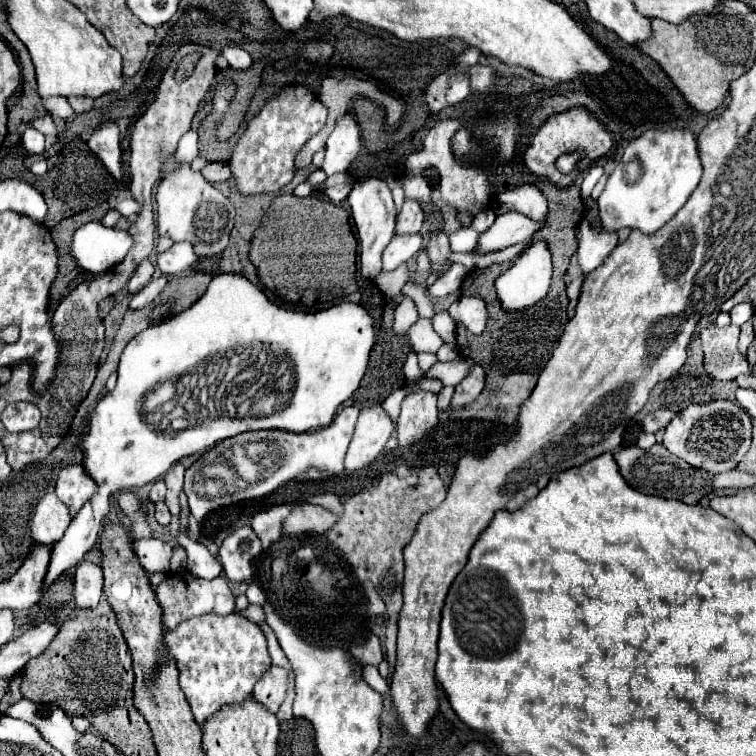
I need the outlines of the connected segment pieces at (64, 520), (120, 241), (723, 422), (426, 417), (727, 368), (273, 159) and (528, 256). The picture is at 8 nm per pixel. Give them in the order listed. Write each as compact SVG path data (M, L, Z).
M49 492L37 504L31 534L37 542L51 546L61 540L69 524L71 524L71 512L53 492Z
M89 222L75 232L71 252L81 268L93 274L103 274L111 266L123 262L133 242L135 240L129 230L107 228L101 222Z
M709 402L709 404L689 404L667 424L663 446L683 458L693 468L707 470L711 474L721 474L737 468L743 454L751 444L751 416L731 402Z
M409 392L401 404L401 414L397 420L399 446L409 446L421 440L437 424L437 394L435 392Z
M707 326L699 334L705 352L705 370L719 380L735 380L739 374L751 374L753 366L739 354L739 326Z
M287 86L249 122L231 156L231 174L241 194L277 192L295 176L295 156L327 122L327 108L305 86Z
M541 240L531 242L495 282L503 308L521 310L541 300L549 292L551 270L551 256L545 256Z

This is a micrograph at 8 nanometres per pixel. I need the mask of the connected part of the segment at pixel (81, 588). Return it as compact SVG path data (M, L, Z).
M83 560L77 564L75 572L75 606L77 608L91 608L99 606L103 592L103 572L97 564Z

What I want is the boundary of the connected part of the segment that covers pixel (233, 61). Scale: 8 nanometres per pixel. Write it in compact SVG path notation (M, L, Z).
M239 46L225 48L225 50L223 50L223 56L225 56L227 62L231 64L231 68L243 70L243 68L249 68L249 66L251 66L251 56L249 56L243 48L239 48Z

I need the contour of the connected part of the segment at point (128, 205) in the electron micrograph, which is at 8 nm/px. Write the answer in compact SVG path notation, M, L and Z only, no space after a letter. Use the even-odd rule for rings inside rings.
M127 199L118 205L116 210L119 211L123 217L129 217L134 214L137 215L141 207L134 199Z

